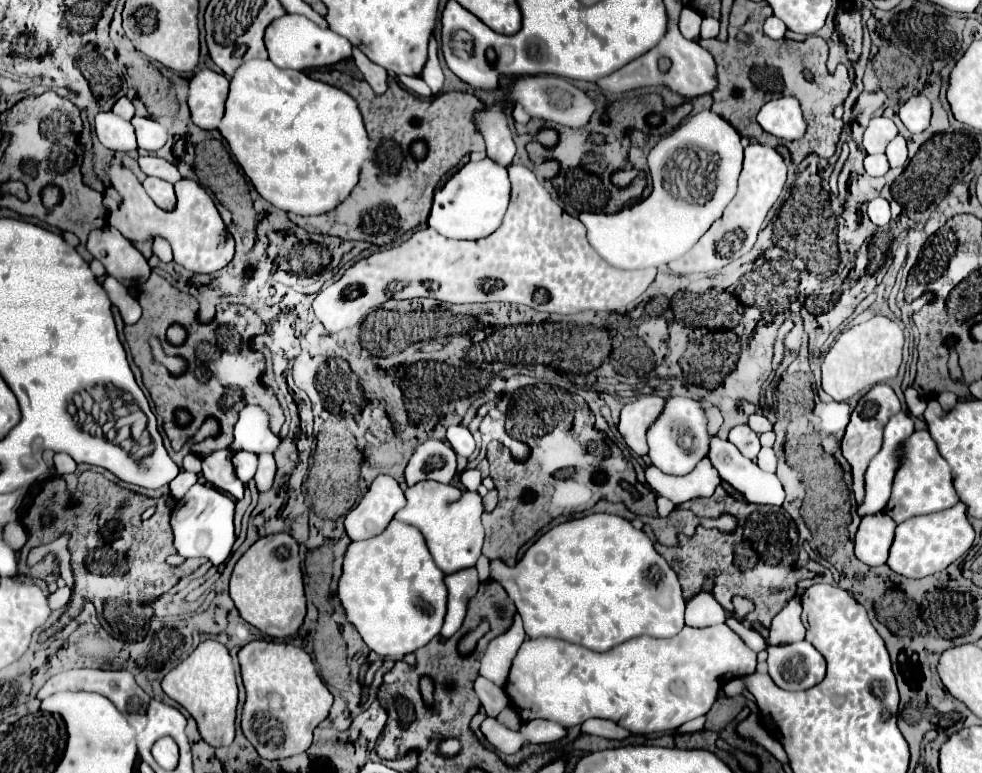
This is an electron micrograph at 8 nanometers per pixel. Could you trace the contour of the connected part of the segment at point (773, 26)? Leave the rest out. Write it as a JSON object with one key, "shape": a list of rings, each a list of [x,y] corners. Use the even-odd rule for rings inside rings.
{"shape":[[[769,16],[769,18],[765,20],[763,30],[765,30],[765,34],[767,34],[769,38],[773,38],[773,40],[781,40],[787,28],[785,28],[785,24],[783,24],[777,16]]]}

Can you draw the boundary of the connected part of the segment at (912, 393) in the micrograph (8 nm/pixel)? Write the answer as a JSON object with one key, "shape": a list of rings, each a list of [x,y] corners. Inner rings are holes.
{"shape":[[[907,388],[905,390],[905,400],[907,400],[907,406],[909,406],[909,412],[913,414],[913,416],[923,416],[923,412],[925,412],[925,406],[927,406],[927,400],[925,398],[921,398],[919,396],[919,392],[915,390],[915,388]]]}

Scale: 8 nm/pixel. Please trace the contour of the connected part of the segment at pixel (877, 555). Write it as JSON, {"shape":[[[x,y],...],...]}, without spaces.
{"shape":[[[883,512],[865,516],[855,534],[855,556],[867,566],[885,564],[895,536],[895,526],[897,524]]]}

